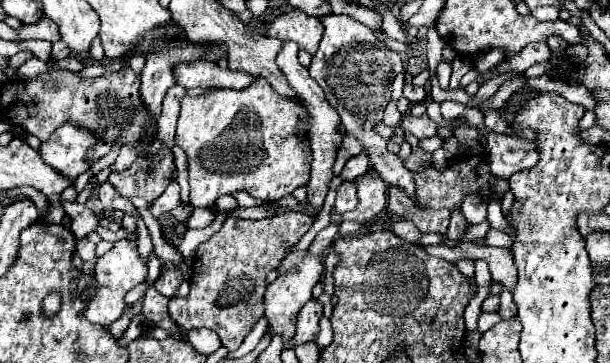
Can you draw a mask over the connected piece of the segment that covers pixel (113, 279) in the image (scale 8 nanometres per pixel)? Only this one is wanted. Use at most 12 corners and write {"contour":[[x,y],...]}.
{"contour":[[116,241],[98,257],[88,321],[110,325],[124,295],[146,281],[136,243]]}

